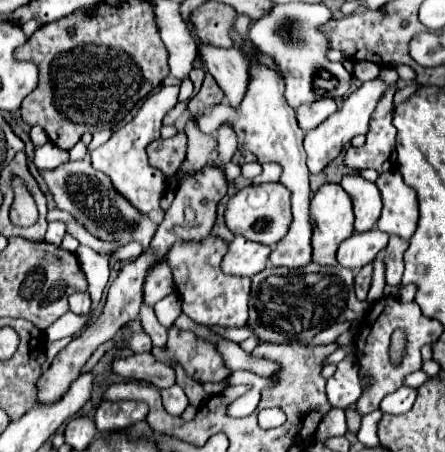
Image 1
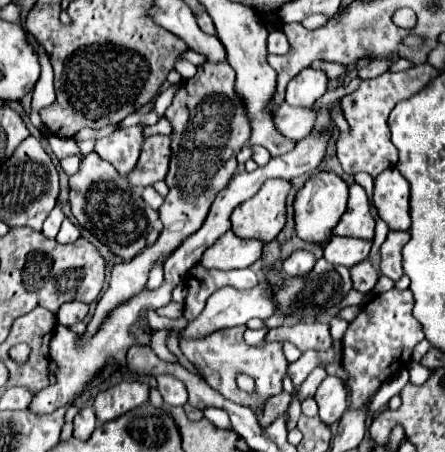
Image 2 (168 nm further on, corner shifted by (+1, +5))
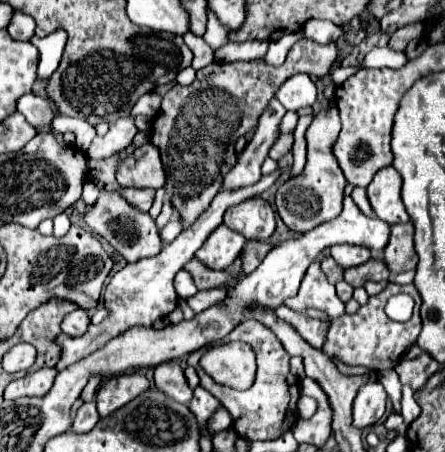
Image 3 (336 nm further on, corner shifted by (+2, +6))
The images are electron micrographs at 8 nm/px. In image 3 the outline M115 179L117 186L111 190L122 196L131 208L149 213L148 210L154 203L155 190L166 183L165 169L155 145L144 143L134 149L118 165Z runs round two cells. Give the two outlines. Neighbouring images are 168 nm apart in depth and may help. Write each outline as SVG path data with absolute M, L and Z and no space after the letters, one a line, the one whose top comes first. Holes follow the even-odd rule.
M144 143L134 149L118 165L115 179L117 186L160 189L165 186L166 174L160 152L155 145Z
M113 186L111 190L117 192L119 196L122 196L123 200L131 205L131 208L138 209L138 212L141 213L149 213L148 210L151 209L150 207L154 203L155 189L152 188Z

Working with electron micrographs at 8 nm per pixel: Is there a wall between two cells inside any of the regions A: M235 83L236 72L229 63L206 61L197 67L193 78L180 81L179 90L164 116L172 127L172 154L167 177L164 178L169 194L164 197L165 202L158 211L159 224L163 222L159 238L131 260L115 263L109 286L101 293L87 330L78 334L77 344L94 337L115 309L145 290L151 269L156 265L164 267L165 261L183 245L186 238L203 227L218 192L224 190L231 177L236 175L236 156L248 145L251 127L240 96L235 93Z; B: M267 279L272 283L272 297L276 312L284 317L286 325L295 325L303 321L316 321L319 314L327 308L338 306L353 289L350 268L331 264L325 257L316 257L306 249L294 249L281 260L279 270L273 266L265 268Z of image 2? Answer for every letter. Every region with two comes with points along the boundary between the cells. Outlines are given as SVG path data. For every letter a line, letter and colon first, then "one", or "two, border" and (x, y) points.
A: one
B: two, border (316, 259), (313, 267), (300, 275), (287, 274), (280, 269)

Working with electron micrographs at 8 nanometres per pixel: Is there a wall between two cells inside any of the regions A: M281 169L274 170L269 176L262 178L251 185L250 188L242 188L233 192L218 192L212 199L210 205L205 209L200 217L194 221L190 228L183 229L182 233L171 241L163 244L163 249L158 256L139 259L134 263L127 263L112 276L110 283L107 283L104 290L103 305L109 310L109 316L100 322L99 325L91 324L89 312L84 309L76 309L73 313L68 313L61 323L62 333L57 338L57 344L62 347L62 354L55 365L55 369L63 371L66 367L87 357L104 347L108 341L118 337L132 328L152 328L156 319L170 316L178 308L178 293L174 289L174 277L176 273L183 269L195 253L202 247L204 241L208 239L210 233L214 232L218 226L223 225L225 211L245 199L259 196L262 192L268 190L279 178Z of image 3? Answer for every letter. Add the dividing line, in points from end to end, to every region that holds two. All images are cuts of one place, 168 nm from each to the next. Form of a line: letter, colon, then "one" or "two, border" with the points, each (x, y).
A: two, border (90, 323), (79, 336), (68, 336), (62, 332)

